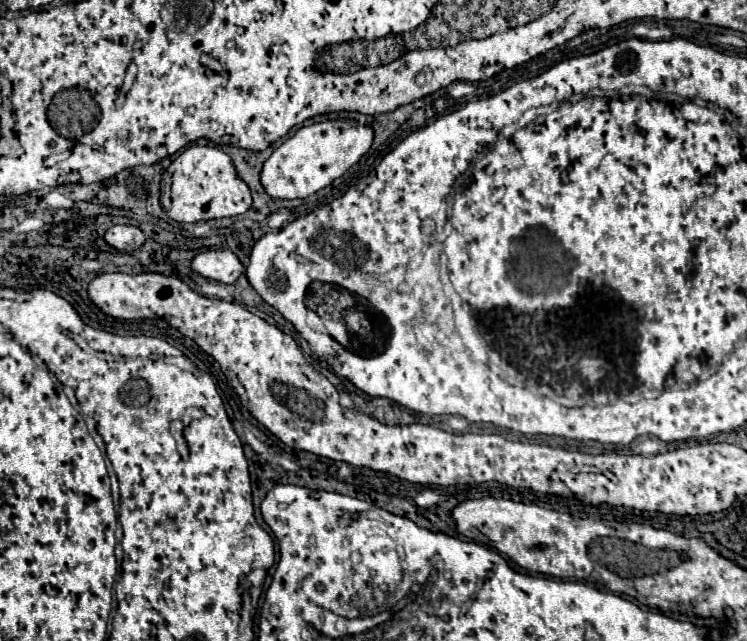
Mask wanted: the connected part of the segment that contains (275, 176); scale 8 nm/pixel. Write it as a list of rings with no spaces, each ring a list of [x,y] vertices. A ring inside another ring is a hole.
[[[320,121],[298,129],[286,139],[264,163],[262,185],[270,197],[276,199],[304,199],[324,189],[354,163],[358,163],[372,147],[374,131],[368,125],[358,127],[334,127],[332,121]]]

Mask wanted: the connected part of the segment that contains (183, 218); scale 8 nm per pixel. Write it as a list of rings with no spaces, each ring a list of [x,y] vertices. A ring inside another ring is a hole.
[[[188,147],[170,163],[160,183],[160,205],[170,219],[180,223],[234,217],[246,213],[252,205],[248,185],[236,175],[232,159],[218,147]]]

